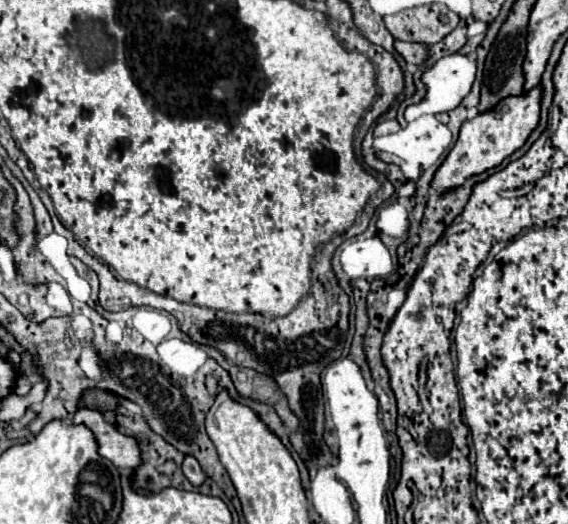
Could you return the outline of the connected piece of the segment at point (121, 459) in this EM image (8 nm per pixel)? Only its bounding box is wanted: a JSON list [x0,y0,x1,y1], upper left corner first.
[73,409,141,475]

